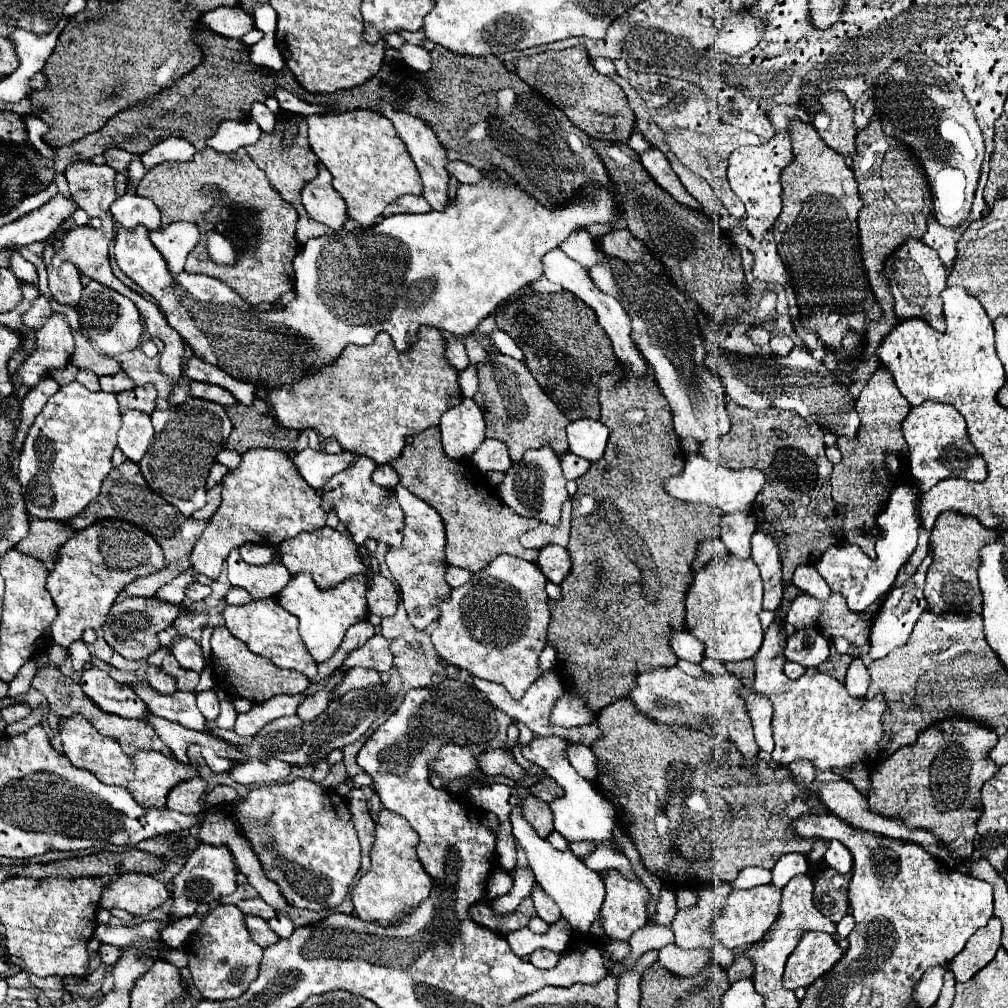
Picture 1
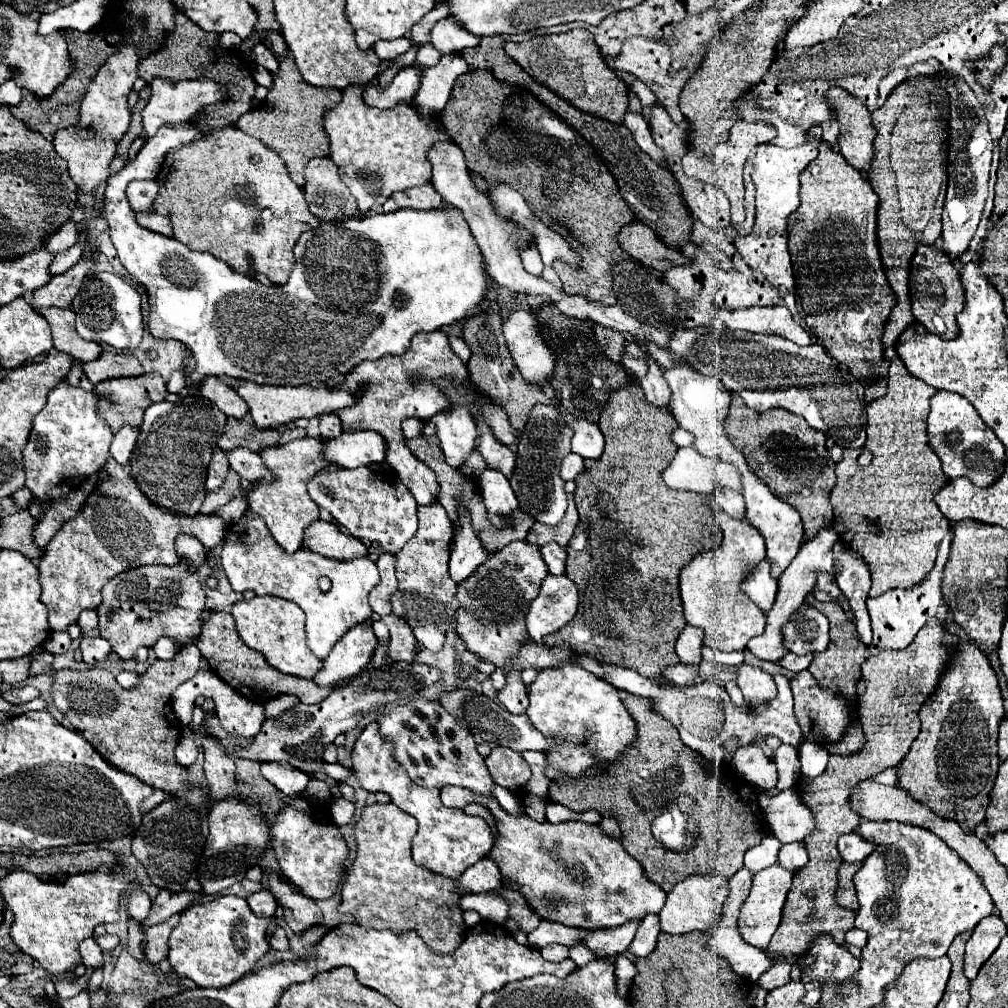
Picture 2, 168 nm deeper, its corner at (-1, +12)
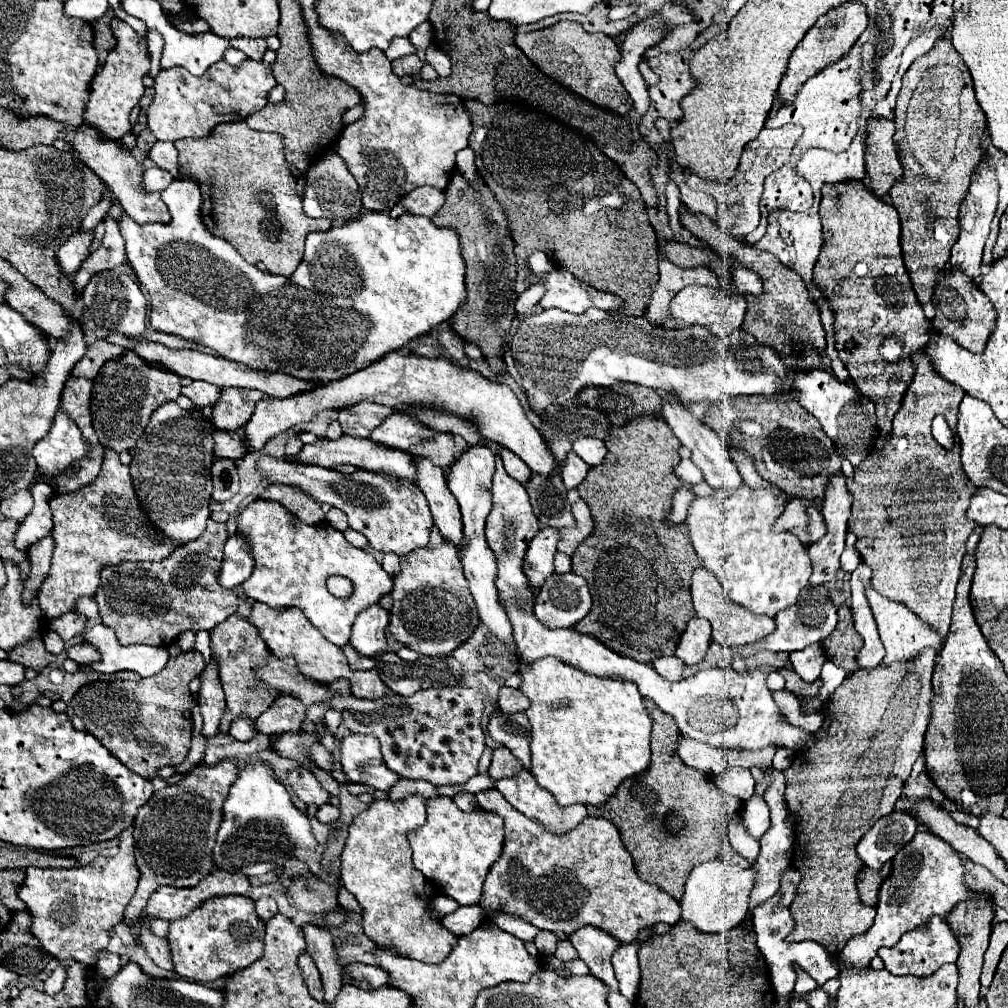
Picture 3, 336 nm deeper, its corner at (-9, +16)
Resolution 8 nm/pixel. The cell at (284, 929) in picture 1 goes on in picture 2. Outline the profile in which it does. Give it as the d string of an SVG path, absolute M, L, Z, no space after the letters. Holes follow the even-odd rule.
M221 896L205 904L189 906L169 938L171 968L191 978L201 988L223 988L241 980L255 962L269 950L265 928L269 918L259 918L251 912L247 900L239 896Z

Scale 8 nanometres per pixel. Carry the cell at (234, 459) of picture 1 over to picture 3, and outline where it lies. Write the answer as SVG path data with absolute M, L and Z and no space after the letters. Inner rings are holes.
M263 456L257 462L257 470L263 480L271 484L297 486L303 492L311 494L317 502L327 502L339 510L343 510L349 518L349 526L363 536L367 536L369 544L381 552L395 552L399 556L409 554L413 548L425 546L429 542L429 530L433 526L433 518L427 506L423 492L409 480L395 478L389 474L377 474L369 470L357 470L355 474L343 474L337 470L327 470L321 466L303 466L287 460L277 460L271 456Z

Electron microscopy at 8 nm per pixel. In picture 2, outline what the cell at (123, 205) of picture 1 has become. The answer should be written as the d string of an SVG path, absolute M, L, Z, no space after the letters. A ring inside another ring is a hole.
M135 180L127 186L127 200L137 212L151 212L159 184L155 180Z

